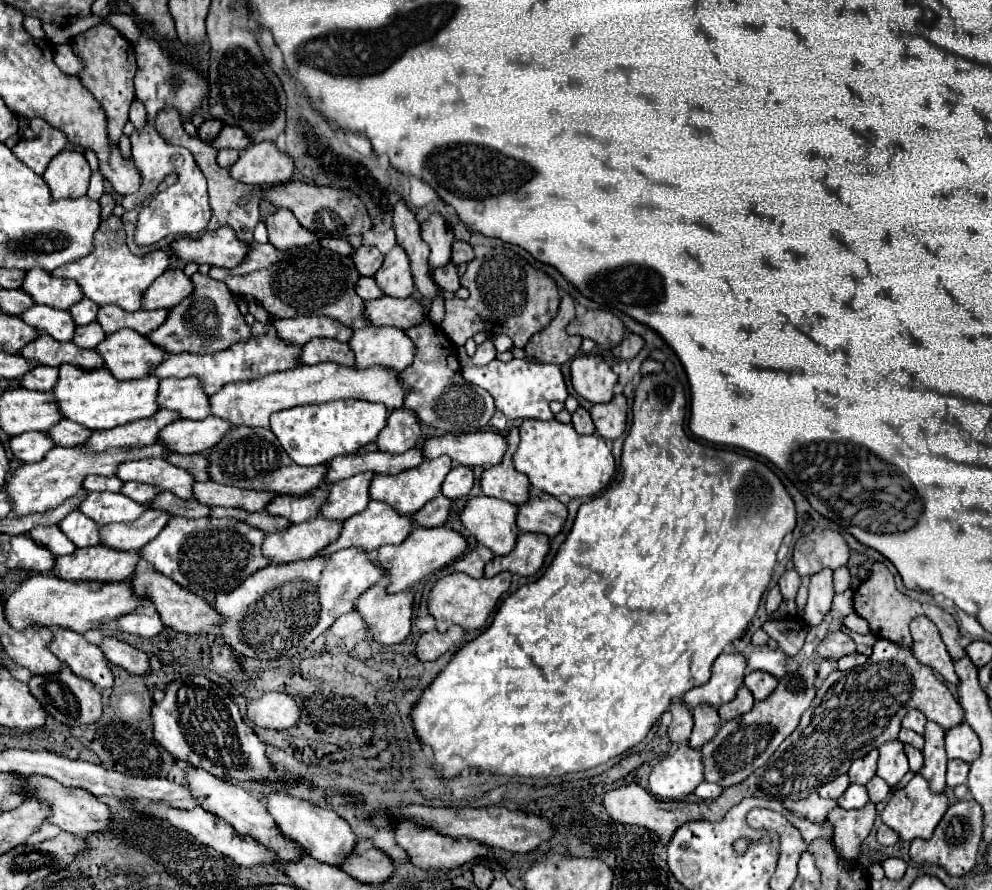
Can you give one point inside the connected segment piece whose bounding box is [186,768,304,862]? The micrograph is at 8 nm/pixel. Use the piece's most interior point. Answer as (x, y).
(248, 815)

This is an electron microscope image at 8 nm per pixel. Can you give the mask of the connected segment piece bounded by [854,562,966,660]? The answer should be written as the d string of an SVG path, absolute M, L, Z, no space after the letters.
M874 562L872 572L870 572L870 578L856 588L856 592L854 592L854 610L856 610L858 616L862 616L862 618L870 624L870 630L872 630L874 636L884 638L884 640L892 640L892 642L896 642L896 644L900 644L900 646L906 646L906 648L910 648L908 624L910 624L916 616L926 616L926 618L930 618L930 620L938 626L944 642L954 642L954 660L960 660L962 656L966 656L964 648L958 644L960 632L958 632L956 620L954 620L948 612L944 612L942 608L938 608L938 606L920 604L920 602L916 602L916 600L900 594L900 592L896 590L894 576L890 574L890 570L888 570L882 562Z

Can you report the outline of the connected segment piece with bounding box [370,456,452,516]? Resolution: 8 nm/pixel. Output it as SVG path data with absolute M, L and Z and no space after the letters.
M436 458L436 460L424 460L422 464L418 464L416 468L404 470L400 474L394 476L384 476L378 474L372 478L370 482L370 498L388 504L390 508L394 508L398 514L406 516L406 514L414 514L416 510L420 510L426 502L434 500L440 494L440 486L446 478L446 474L452 470L452 460L450 458Z

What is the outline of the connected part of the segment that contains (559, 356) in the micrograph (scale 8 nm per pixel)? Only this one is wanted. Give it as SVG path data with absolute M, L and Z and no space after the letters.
M566 294L560 302L560 310L556 318L544 330L540 330L530 338L530 342L524 348L526 354L540 362L558 364L558 366L572 360L582 344L578 336L566 334L566 326L572 320L574 320L574 300Z

